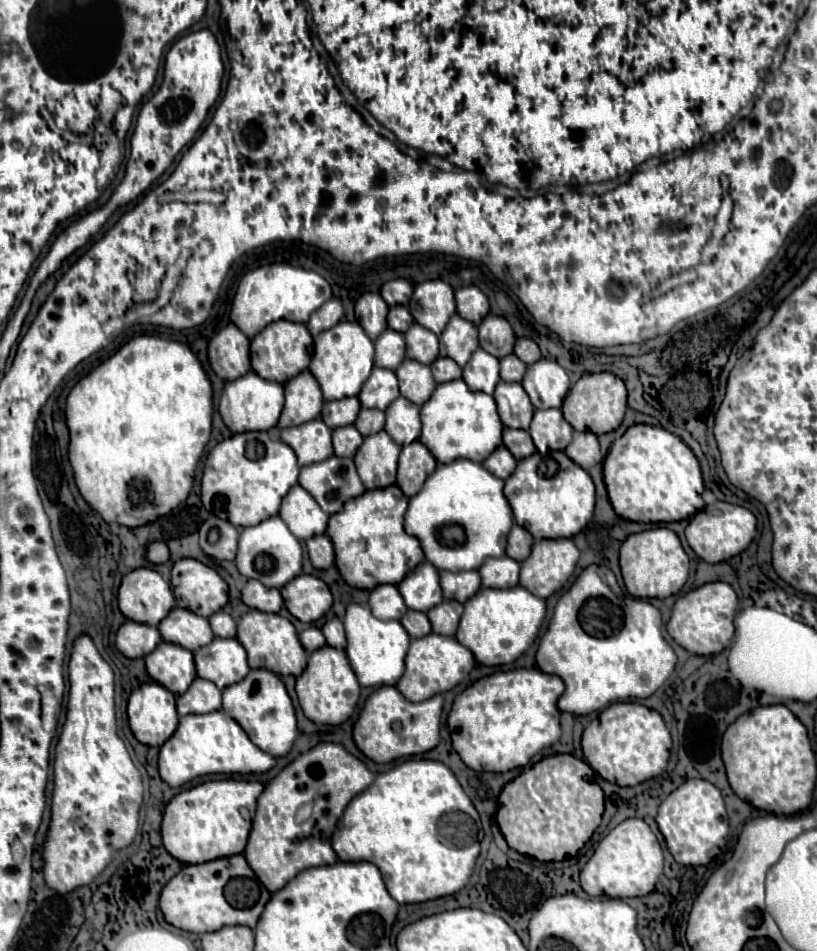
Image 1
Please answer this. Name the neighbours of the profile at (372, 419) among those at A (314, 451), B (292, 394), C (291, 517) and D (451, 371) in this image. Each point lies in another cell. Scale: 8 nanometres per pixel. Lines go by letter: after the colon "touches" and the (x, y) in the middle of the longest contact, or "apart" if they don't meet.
A: apart
B: apart
C: apart
D: apart

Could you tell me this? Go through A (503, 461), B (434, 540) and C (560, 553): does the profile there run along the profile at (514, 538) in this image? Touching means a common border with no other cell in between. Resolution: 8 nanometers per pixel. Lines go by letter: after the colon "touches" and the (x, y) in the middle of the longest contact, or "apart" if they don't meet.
A: apart
B: touches (506, 538)
C: touches (529, 553)

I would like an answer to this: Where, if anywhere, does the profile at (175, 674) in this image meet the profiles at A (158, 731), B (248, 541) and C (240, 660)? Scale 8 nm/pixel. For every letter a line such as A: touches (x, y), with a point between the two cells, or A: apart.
A: touches (163, 685)
B: apart
C: touches (194, 665)

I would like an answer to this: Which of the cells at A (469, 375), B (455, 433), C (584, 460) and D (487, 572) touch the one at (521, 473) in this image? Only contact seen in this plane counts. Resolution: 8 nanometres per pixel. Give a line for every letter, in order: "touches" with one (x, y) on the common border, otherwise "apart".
A: apart
B: apart
C: touches (574, 462)
D: apart

